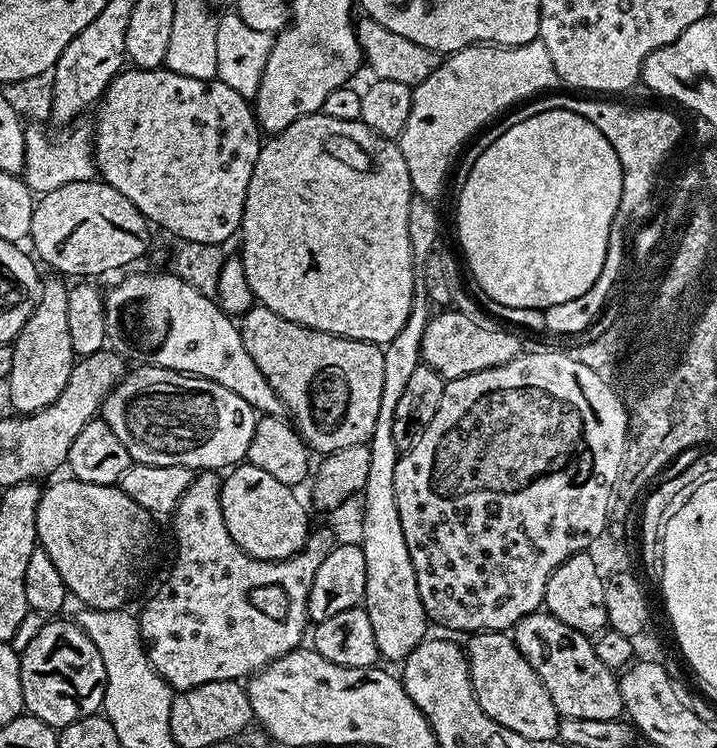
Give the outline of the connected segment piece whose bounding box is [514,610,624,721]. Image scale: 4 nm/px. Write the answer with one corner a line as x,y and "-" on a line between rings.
537,610
516,623
514,639
520,655
535,670
546,694
550,694
550,702
554,702
563,719
605,721
624,716
617,673
595,657
593,641
587,635
578,634
547,611

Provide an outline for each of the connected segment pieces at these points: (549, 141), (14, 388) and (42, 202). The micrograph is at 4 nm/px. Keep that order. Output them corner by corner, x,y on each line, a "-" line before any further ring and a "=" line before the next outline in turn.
546,110
542,114
534,114
534,118
526,118
517,124
509,123
508,129
497,135
490,146
479,149
475,154
476,161
460,188
460,201
456,204
456,232
460,235
460,248
468,259
468,268
474,279
480,283
481,293
494,298
494,302
502,302
502,306
515,308
534,308
545,310
558,302
576,299
594,282
598,282
598,274
606,267
606,254
610,242
610,230
614,218
618,214
618,206
622,202
622,188
624,186
624,171
620,165
618,154
610,142
586,118
574,114
570,110
=
52,279
56,280
43,281
34,310
11,345
12,369
6,387
8,400
12,403
11,411
16,414
40,412
50,406
62,394
63,387
70,378
74,353
70,346
70,329
66,323
69,285
63,279
=
93,178
70,182
66,186
58,186
58,190
43,193
32,209
30,241
36,247
35,255
56,271
53,273
65,277
76,276
72,278
96,278
92,276
100,276
103,272
112,272
115,268
124,268
134,263
148,248
148,228
150,221
136,209
130,198
118,194
118,190
103,180

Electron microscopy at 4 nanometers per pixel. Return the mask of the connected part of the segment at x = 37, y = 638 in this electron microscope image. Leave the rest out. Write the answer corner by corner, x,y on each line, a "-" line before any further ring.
52,618
41,623
30,642
19,653
20,681
25,709
42,722
59,730
78,718
101,711
104,702
106,666
102,654
80,629
79,623
67,624

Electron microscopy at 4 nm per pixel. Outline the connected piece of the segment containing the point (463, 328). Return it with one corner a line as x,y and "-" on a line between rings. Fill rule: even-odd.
452,310
441,311
444,312
441,316
433,315
429,319
420,343
423,363
440,373
445,381
457,380
466,374
474,374
478,370
505,364
513,360
515,356
521,355
519,335
503,327
493,326
491,323
479,324
474,317
467,316
464,312
448,311

